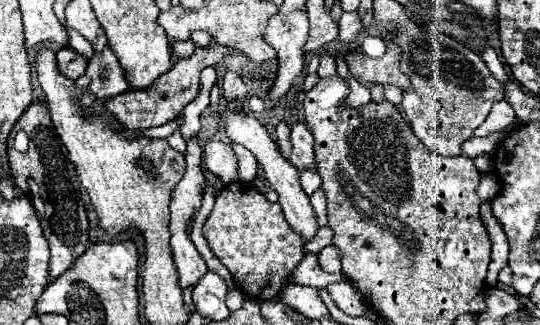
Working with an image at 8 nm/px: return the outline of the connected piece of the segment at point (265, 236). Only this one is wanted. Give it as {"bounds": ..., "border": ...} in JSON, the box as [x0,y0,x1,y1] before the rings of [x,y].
{"bounds":[203,183,305,301],"border":[[[231,183],[217,193],[215,207],[203,225],[203,237],[213,255],[233,275],[237,289],[251,301],[279,297],[291,271],[305,257],[303,239],[285,223],[279,203],[269,203],[251,183]]]}

